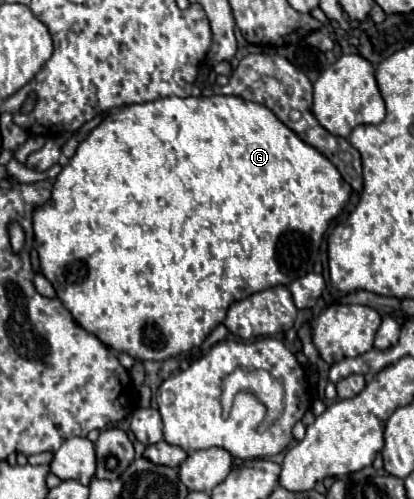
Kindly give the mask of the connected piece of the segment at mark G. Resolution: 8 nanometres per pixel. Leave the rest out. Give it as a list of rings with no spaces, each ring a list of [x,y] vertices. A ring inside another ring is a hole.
[[[168,96],[154,102],[128,104],[110,112],[104,122],[94,128],[76,154],[56,176],[50,200],[34,210],[34,240],[40,258],[40,272],[52,282],[58,298],[70,310],[74,320],[104,342],[114,352],[126,352],[140,360],[166,360],[200,346],[206,336],[224,322],[226,310],[232,302],[244,300],[268,286],[290,286],[294,280],[312,272],[320,244],[330,222],[342,212],[350,200],[352,188],[336,166],[328,162],[316,148],[308,146],[288,126],[284,126],[272,110],[238,96]]]

